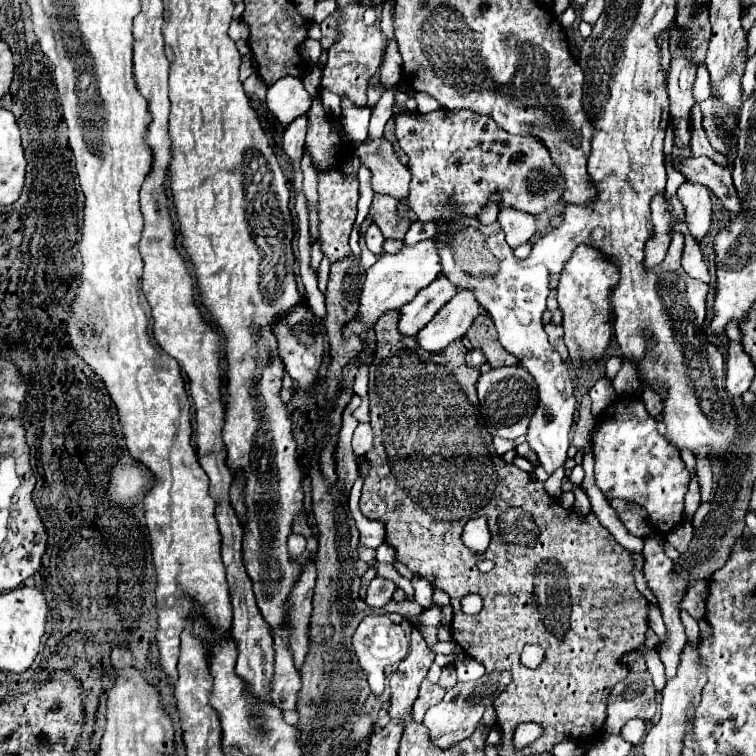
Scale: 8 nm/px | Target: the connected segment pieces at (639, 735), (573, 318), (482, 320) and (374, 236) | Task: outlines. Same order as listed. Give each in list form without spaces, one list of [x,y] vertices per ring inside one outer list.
[[[632,719],[632,721],[628,721],[628,723],[620,729],[620,735],[624,737],[624,741],[636,745],[636,743],[640,743],[640,741],[644,739],[644,735],[646,735],[646,723],[640,721],[640,719]]]
[[[580,245],[560,273],[558,305],[564,313],[564,343],[570,351],[570,357],[578,365],[582,365],[582,361],[586,359],[600,359],[608,349],[612,335],[610,293],[618,281],[618,267],[610,263],[598,249],[592,249],[588,245]]]
[[[480,315],[468,329],[466,337],[470,339],[470,343],[476,349],[482,349],[482,353],[492,369],[512,367],[518,363],[512,355],[506,355],[506,351],[502,351],[502,345],[498,343],[498,335],[494,331],[494,321],[488,315]]]
[[[370,225],[368,227],[368,231],[366,231],[366,247],[374,253],[374,255],[378,255],[378,253],[382,253],[384,249],[382,249],[382,243],[384,243],[384,237],[382,237],[382,231],[378,229],[378,225]]]

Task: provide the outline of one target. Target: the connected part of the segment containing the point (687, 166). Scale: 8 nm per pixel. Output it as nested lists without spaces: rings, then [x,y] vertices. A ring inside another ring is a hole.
[[[692,157],[684,159],[682,163],[676,161],[674,167],[690,181],[690,183],[700,183],[710,187],[710,191],[724,203],[726,209],[732,213],[740,211],[740,201],[736,197],[736,187],[732,183],[730,169],[716,165],[708,157]]]

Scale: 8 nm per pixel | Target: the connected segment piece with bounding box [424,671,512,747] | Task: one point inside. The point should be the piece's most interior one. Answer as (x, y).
(456, 716)

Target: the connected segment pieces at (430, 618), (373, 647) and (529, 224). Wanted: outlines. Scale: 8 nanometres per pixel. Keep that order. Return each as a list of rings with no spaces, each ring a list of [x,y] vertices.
[[[424,609],[420,615],[410,617],[408,621],[410,621],[410,623],[420,623],[420,625],[438,627],[438,625],[442,625],[442,611],[438,611],[438,609]]]
[[[374,615],[374,617],[364,617],[364,621],[358,625],[358,629],[354,633],[352,643],[354,643],[354,651],[356,651],[356,657],[362,665],[362,669],[368,673],[368,683],[370,683],[372,695],[376,699],[380,699],[386,689],[386,677],[384,677],[382,669],[386,665],[396,665],[396,663],[400,663],[402,657],[406,657],[408,637],[400,625],[390,621],[388,615]]]
[[[504,207],[502,215],[498,217],[504,233],[506,233],[506,243],[516,249],[520,245],[524,245],[526,241],[530,241],[530,237],[536,231],[536,223],[534,223],[534,215],[518,211],[514,207]]]

